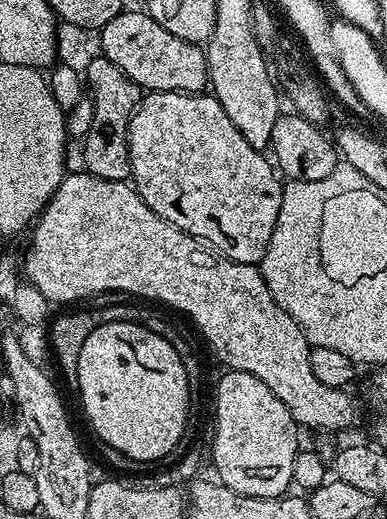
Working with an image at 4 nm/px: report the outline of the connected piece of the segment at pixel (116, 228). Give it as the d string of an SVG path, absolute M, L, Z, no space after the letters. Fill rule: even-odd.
M84 171L66 172L55 191L55 195L51 195L51 199L45 204L44 211L33 222L28 237L29 250L25 253L24 280L28 284L34 285L49 302L77 301L73 303L81 303L84 302L81 301L84 297L97 297L100 293L130 293L133 296L130 298L133 299L150 297L153 301L162 301L163 304L170 305L171 308L178 309L181 313L186 313L197 324L198 331L209 340L214 355L225 364L225 367L230 370L238 369L247 375L255 375L255 379L259 379L259 383L267 383L267 387L271 387L271 395L275 395L275 399L279 399L279 403L283 403L283 407L287 407L287 411L291 411L293 420L297 422L298 426L305 428L306 425L309 429L349 429L356 423L357 405L348 397L350 394L343 389L327 387L325 384L319 383L319 379L315 379L309 362L311 348L309 340L305 338L303 331L295 323L295 319L291 319L291 315L287 315L287 311L283 311L283 307L279 307L279 303L275 303L271 291L267 291L267 283L263 279L260 268L255 265L235 263L227 257L218 255L212 248L206 247L198 241L196 237L190 237L188 233L184 233L179 227L175 227L167 219L155 215L155 211L151 211L151 207L147 207L147 203L143 203L143 199L137 194L136 188L129 181L99 179Z

